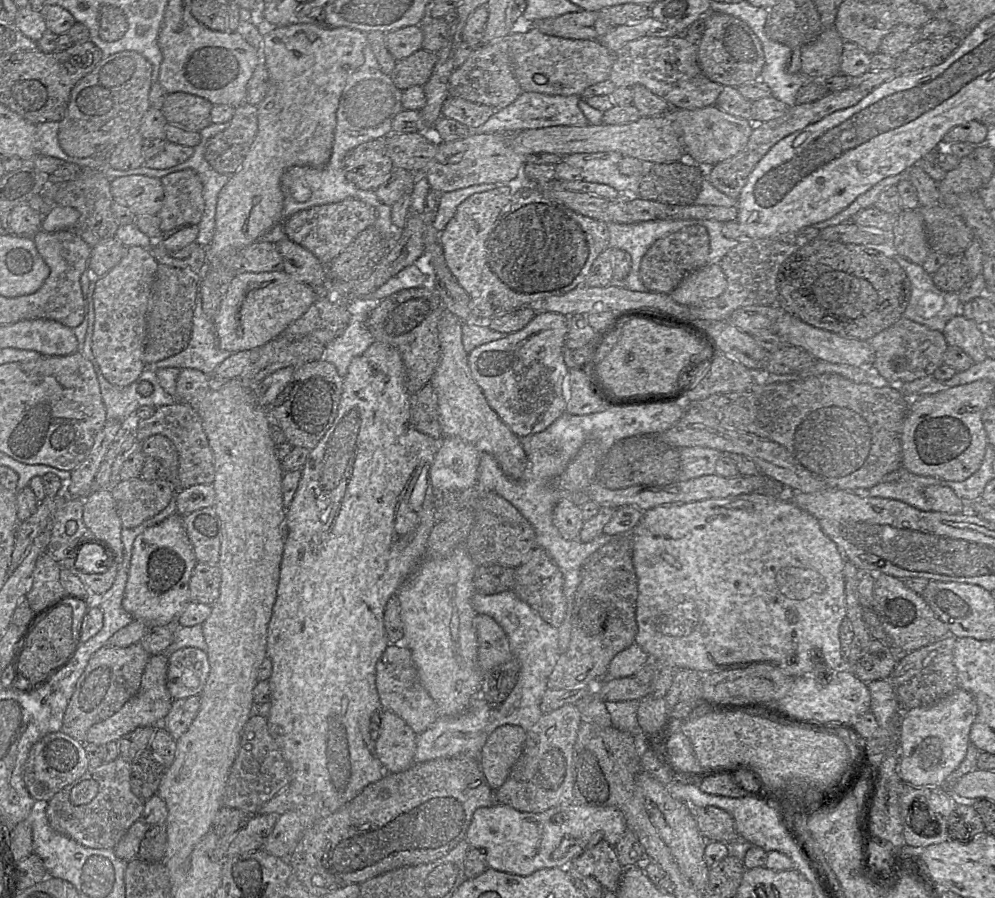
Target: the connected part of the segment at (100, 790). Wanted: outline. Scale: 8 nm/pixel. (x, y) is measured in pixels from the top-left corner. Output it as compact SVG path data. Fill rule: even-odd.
M122 757L98 767L90 767L84 775L57 792L47 802L46 815L51 828L77 843L93 849L114 849L129 828L142 816L145 801L139 799L131 790L130 762Z

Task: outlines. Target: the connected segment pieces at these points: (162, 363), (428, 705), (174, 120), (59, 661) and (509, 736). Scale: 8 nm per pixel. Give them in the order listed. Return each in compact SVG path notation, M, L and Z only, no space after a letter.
M198 290L192 320L192 333L187 347L178 354L148 364L147 367L153 371L164 367L193 368L206 375L211 375L232 353L234 352L219 347L213 319L208 318L203 311L201 294Z
M389 644L376 663L376 690L380 710L394 713L418 735L429 728L440 717L437 706L429 693L420 683L417 669L407 647Z
M173 92L166 95L160 110L167 122L199 132L211 123L212 107L213 104L205 98L186 92Z
M67 604L55 608L35 625L24 641L18 662L18 672L30 682L32 688L45 683L72 657L77 644L72 632L72 615L71 605Z
M504 725L492 731L479 754L479 764L493 791L506 781L521 756L527 732L516 725Z

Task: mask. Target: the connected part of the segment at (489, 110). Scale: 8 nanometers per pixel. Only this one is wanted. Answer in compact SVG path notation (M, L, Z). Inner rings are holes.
M448 97L442 106L442 117L456 120L470 129L470 133L484 124L498 109L461 98Z

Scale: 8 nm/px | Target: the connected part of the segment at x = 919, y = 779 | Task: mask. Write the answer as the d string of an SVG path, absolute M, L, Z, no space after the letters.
M958 687L947 697L932 706L903 711L899 733L900 777L905 783L922 787L942 787L947 777L964 760L970 745L970 730L978 713L978 706L971 693Z

